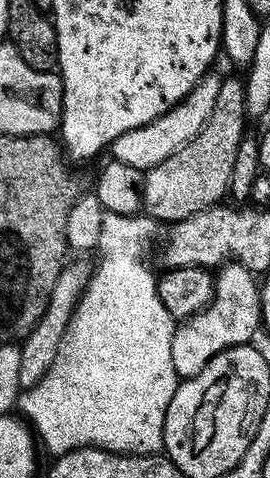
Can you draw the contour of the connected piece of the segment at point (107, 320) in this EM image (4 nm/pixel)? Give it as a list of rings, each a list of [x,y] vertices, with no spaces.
[[[112,211],[103,213],[97,249],[100,252],[103,251],[104,259],[100,267],[98,265],[94,268],[90,286],[87,287],[85,292],[87,323],[72,321],[69,324],[63,338],[63,343],[59,347],[59,352],[49,369],[49,373],[45,373],[45,377],[41,377],[41,381],[37,381],[37,385],[26,388],[19,396],[17,404],[18,414],[24,420],[30,421],[33,424],[34,430],[41,440],[42,450],[44,447],[51,454],[51,457],[64,455],[78,447],[100,447],[106,451],[117,451],[120,455],[158,455],[163,451],[165,413],[169,409],[169,401],[173,401],[173,393],[178,389],[181,380],[173,369],[173,337],[175,336],[177,323],[176,320],[171,318],[169,309],[165,309],[165,305],[161,305],[156,272],[151,272],[147,268],[146,261],[143,260],[143,246],[146,245],[147,238],[151,235],[151,226],[153,226],[152,220],[143,215],[130,216],[113,213]]]

